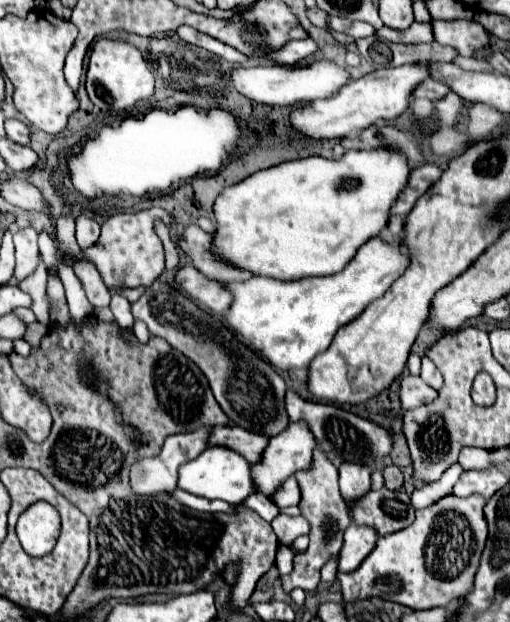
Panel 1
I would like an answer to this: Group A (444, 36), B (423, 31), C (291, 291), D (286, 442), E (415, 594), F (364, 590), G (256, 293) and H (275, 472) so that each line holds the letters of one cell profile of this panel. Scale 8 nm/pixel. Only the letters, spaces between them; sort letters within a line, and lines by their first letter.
A
B
C G
D H
E F

